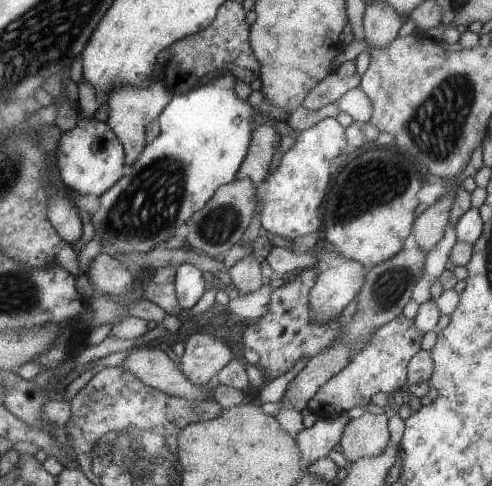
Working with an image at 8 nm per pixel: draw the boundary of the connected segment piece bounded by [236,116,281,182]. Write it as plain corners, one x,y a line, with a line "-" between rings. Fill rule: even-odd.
265,116
265,118
267,118
265,124
259,124
257,128
253,128
248,154
236,172
237,180
249,178
251,182
261,182
272,169
281,138
273,127
273,122
276,120
268,118
268,116
-
269,120
271,120
271,124
269,124

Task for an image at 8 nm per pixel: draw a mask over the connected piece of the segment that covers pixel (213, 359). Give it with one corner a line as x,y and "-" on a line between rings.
203,331
190,335
183,343
183,354
175,361
185,378
194,385
203,385
211,380
231,361
231,350

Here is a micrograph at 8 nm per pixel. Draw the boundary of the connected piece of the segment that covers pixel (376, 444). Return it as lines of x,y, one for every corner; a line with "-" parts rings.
367,410
359,417
349,419
338,442
340,453
349,466
359,458
371,458
385,450
389,441
386,420
385,415
374,415

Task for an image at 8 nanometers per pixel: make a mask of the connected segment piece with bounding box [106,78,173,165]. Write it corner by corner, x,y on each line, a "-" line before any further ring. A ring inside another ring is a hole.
160,78
153,81
146,88
131,87
124,85
110,91
107,96
107,104
110,111
107,116
107,123
112,128
112,132
116,138
122,143
125,150
125,165
133,165
137,161
140,154
144,151
147,145
146,134
147,125
153,121
165,109
165,106
171,101
173,94
171,94

